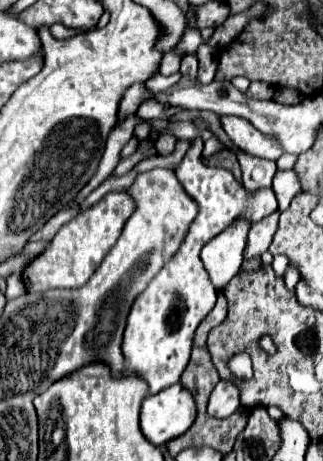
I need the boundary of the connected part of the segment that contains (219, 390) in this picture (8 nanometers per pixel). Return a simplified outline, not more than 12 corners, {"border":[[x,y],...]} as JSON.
{"border":[[219,380],[209,398],[207,412],[227,418],[237,412],[239,388]]}

